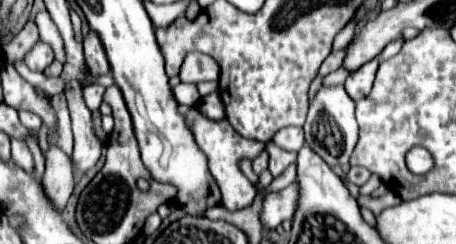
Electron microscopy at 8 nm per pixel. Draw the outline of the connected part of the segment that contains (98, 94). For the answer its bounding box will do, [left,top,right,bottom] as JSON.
[82,84,106,111]

